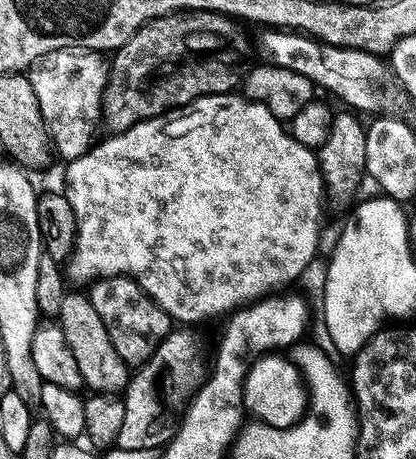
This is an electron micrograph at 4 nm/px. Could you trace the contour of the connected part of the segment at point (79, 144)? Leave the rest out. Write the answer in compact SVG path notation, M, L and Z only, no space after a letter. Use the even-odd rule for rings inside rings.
M58 50L29 75L53 149L62 160L84 156L84 152L95 145L94 133L98 126L100 130L104 118L102 98L106 95L106 82L110 79L107 59L102 58L105 57L97 50Z

